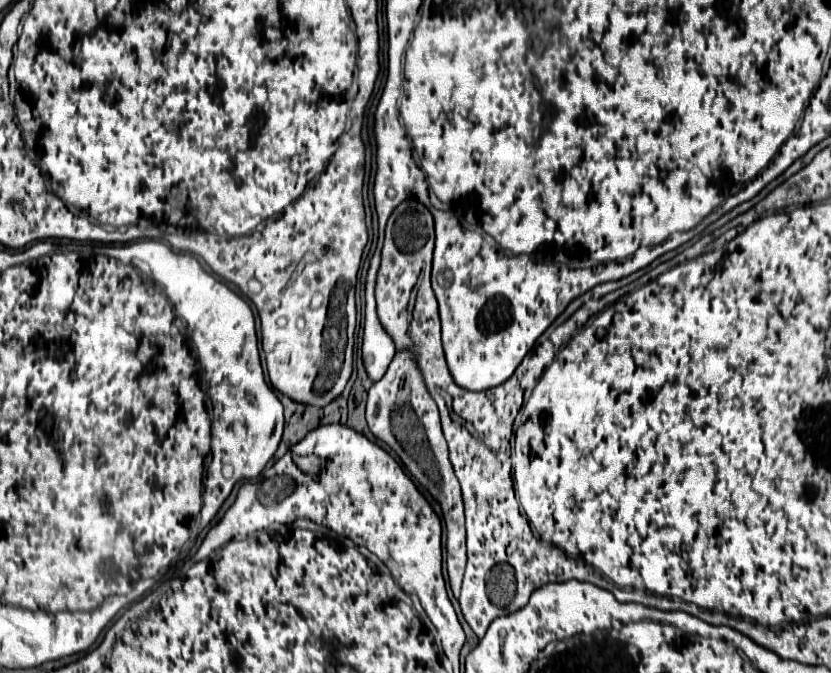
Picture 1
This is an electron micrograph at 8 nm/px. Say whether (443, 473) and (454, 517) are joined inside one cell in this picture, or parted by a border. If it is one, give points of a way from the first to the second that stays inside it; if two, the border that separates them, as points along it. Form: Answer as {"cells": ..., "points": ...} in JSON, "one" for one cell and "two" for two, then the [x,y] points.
{"cells":"one","points":[[447,484],[447,514]]}

